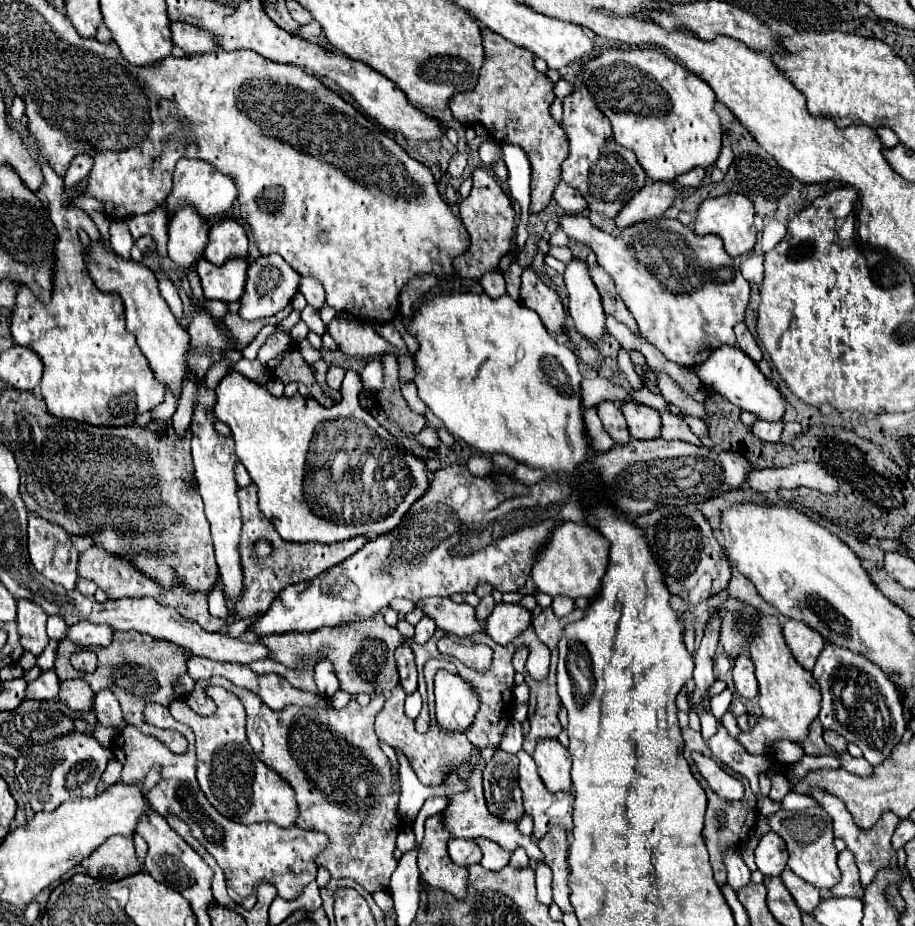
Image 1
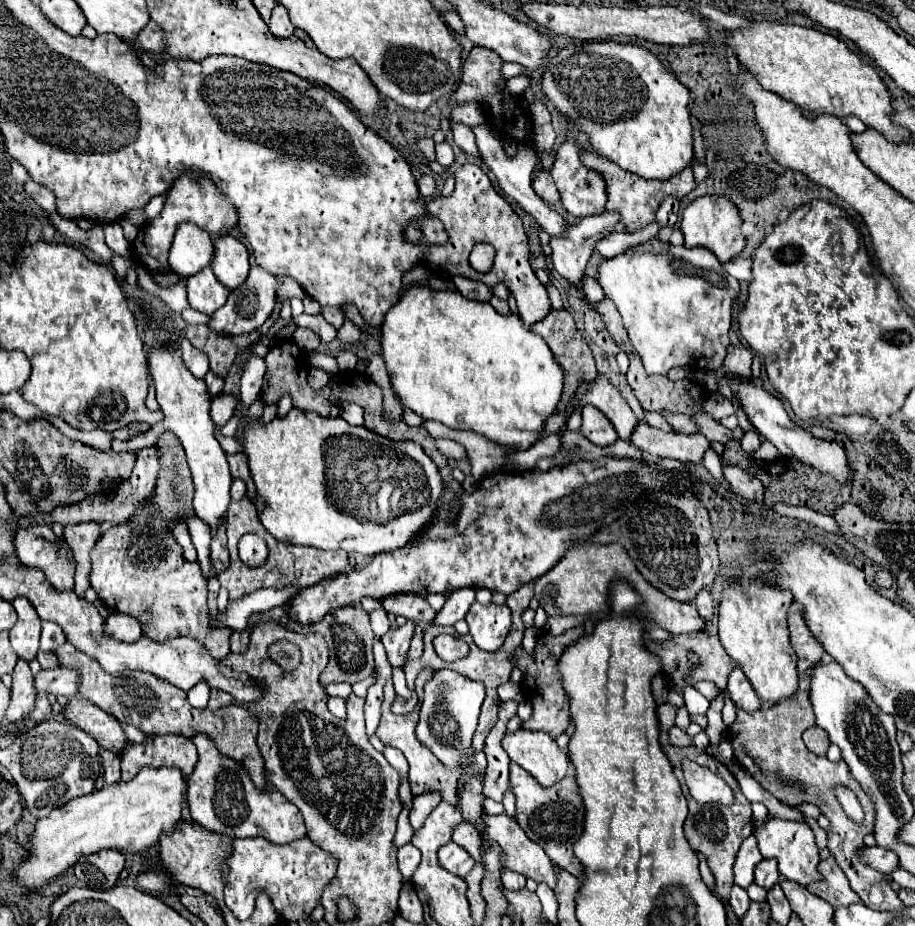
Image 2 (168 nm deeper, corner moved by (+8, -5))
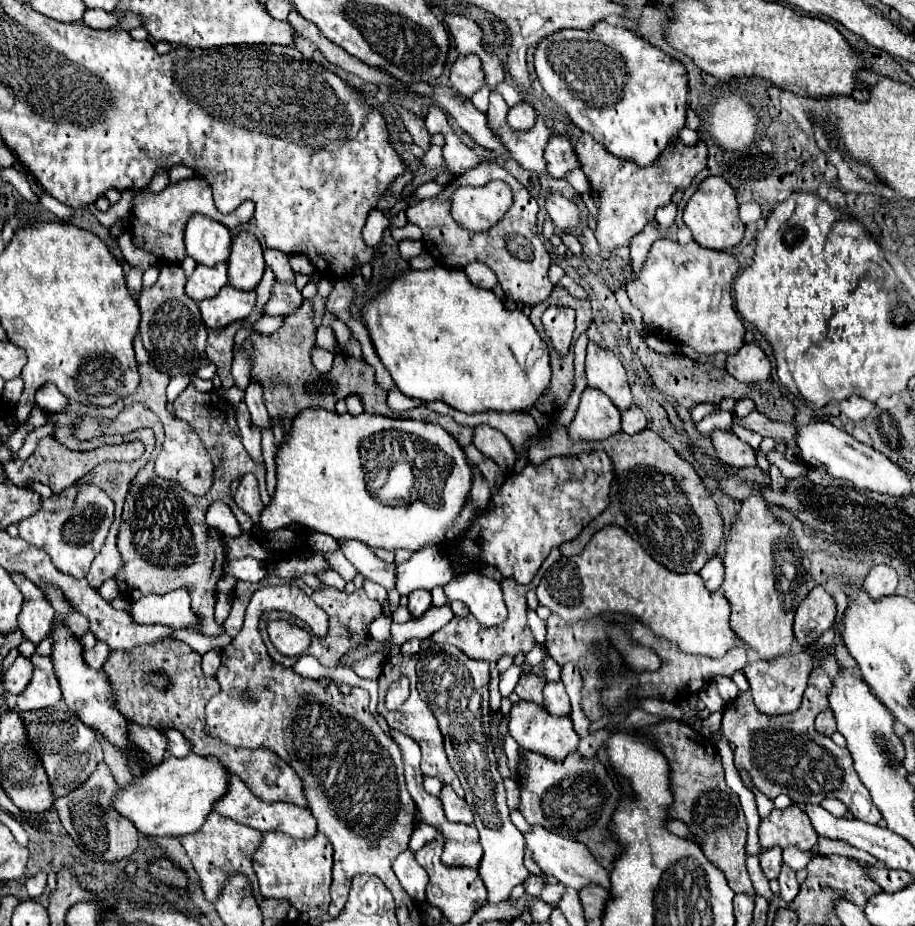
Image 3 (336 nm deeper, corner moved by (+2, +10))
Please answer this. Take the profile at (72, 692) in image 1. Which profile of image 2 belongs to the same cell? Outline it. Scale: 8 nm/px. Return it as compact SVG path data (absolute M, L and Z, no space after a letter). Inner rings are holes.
M82 695L70 699L70 705L64 711L64 715L76 727L82 727L82 731L90 733L102 747L114 753L122 753L128 747L128 737L122 725L112 715L106 715L102 709L82 699Z

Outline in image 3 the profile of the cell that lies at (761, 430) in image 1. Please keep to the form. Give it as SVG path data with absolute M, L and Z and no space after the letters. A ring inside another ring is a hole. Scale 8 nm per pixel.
M732 426L732 430L734 430L734 434L736 434L740 440L744 440L746 444L750 444L752 448L758 448L758 446L760 446L760 440L762 440L760 434L756 434L756 432L752 432L752 430L746 430L746 428L742 428L742 426Z

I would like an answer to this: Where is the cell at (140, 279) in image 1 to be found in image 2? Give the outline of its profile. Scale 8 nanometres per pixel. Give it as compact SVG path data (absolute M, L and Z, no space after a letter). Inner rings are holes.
M154 347L148 353L148 363L150 363L150 377L154 379L156 385L156 399L160 403L160 409L164 411L164 421L150 427L148 433L142 437L132 437L130 441L112 441L114 451L138 451L142 447L154 445L158 441L158 435L162 431L172 431L180 439L180 443L186 449L188 465L194 477L196 493L194 493L194 511L196 515L206 521L212 527L212 535L216 533L220 519L224 517L228 503L230 503L230 485L232 477L228 471L228 461L226 453L222 451L220 443L214 437L214 423L210 419L210 395L206 391L204 379L196 379L182 363L178 353L168 347Z

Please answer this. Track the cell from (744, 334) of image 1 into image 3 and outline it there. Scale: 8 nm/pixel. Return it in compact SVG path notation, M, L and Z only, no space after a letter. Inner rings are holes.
M758 342L744 344L736 354L730 354L726 360L726 370L740 382L764 382L770 376L770 360Z

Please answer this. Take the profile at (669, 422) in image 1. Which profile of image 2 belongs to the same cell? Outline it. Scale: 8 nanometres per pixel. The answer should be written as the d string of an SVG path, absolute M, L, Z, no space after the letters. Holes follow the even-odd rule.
M638 423L630 435L630 443L652 457L672 457L676 461L700 463L710 447L710 441L702 433L664 433L646 423Z

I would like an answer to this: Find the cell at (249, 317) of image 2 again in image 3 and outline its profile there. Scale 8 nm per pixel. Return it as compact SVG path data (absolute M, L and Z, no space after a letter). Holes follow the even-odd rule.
M226 284L212 300L202 300L200 312L208 328L224 328L236 320L244 320L256 304L256 290L236 290Z

